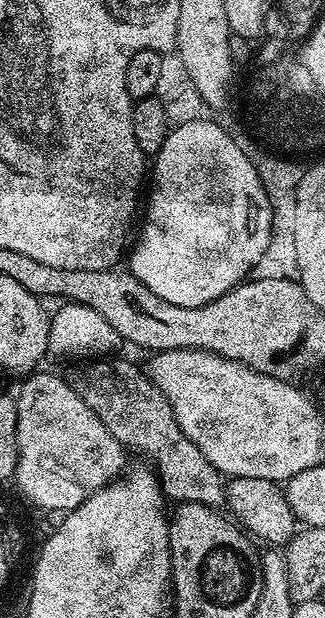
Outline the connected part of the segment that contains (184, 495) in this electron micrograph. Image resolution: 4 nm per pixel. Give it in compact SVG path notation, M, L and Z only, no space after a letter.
M104 359L93 362L97 368L90 368L85 362L85 376L75 368L68 373L69 385L78 390L82 398L95 410L95 414L115 434L115 438L126 449L138 448L155 469L161 490L173 502L190 500L196 504L217 506L225 499L225 484L220 470L203 456L202 450L176 424L167 398L152 383L141 368L137 369L129 360L114 359L113 368L101 372Z

